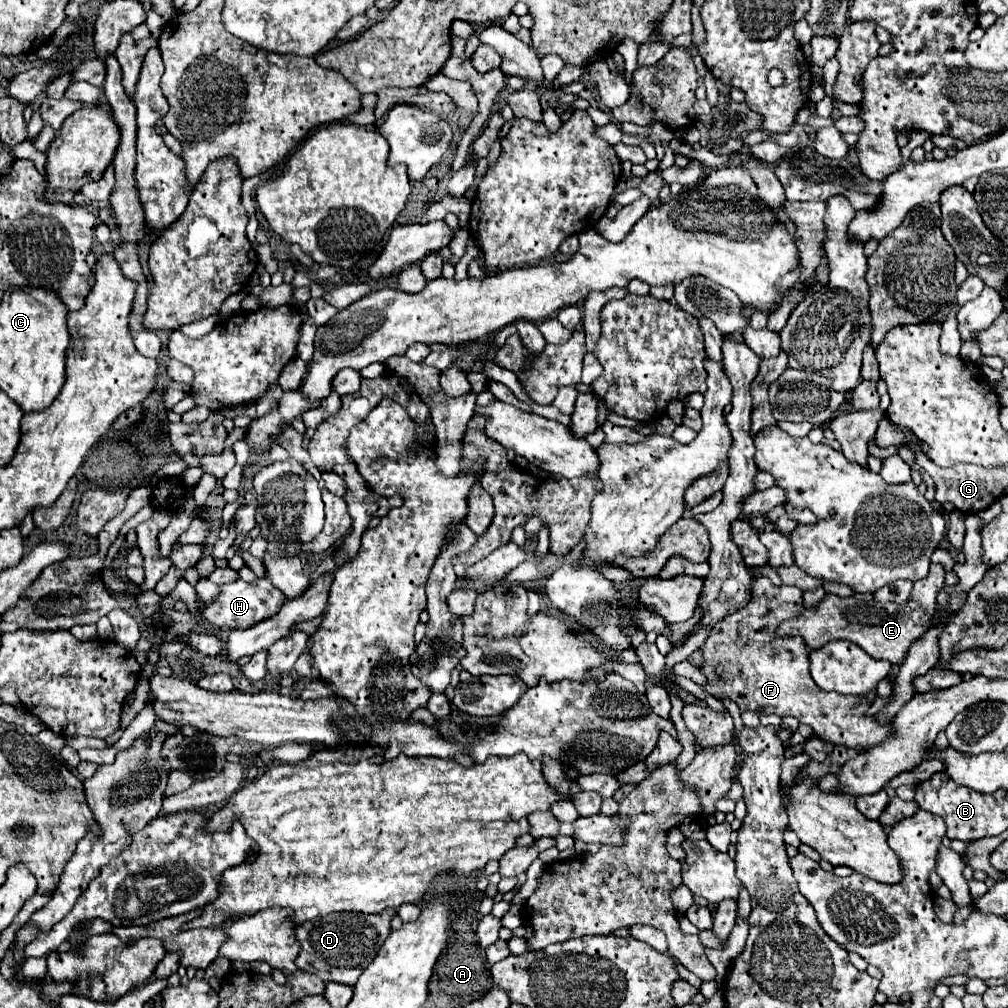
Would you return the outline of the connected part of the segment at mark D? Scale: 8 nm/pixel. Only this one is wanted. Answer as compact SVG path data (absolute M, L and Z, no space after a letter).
M384 909L374 915L364 913L332 913L326 917L318 917L296 925L296 941L300 945L300 953L296 957L296 967L318 975L324 983L336 981L354 987L360 973L366 969L368 963L376 957L384 937L390 933L390 919L396 909Z

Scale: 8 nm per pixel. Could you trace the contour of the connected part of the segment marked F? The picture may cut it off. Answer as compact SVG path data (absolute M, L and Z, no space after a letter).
M760 575L754 577L750 583L752 597L746 607L734 611L732 615L724 617L720 623L716 623L700 647L704 663L700 665L700 671L706 675L704 691L714 695L718 701L730 699L734 701L740 711L754 711L758 715L780 715L780 717L796 717L802 725L808 725L814 729L814 737L820 737L822 741L842 745L848 749L858 749L864 753L864 749L872 749L872 745L884 743L894 731L892 721L878 723L876 715L868 715L868 709L872 707L870 701L864 701L864 695L842 695L836 691L822 691L810 677L808 669L808 649L804 645L804 639L800 635L778 635L776 629L782 621L794 619L802 613L802 591L796 587L776 587L768 577Z

